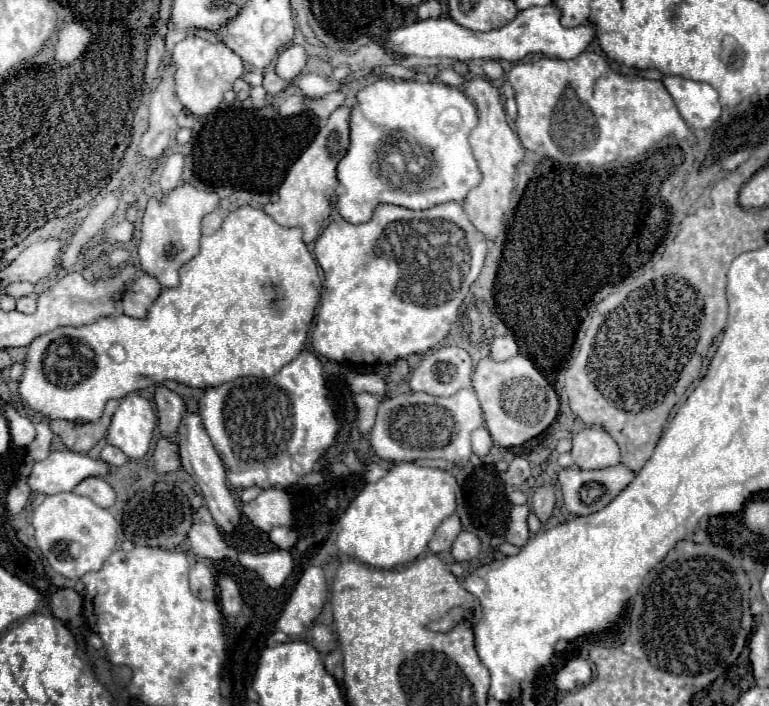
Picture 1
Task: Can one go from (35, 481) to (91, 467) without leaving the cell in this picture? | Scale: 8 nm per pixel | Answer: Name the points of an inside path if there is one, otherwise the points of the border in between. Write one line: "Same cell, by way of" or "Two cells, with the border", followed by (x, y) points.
Same cell, by way of (79, 471)

